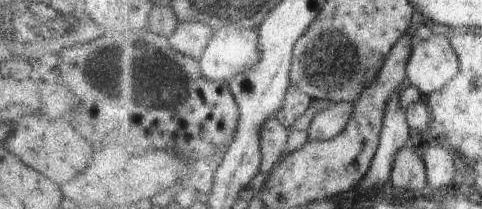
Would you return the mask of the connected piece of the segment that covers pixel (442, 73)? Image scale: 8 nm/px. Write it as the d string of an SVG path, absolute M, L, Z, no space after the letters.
M432 34L432 36L415 46L415 50L410 60L407 74L408 83L415 85L422 93L432 95L434 92L442 90L448 82L460 72L462 64L456 54L451 38L444 34Z

